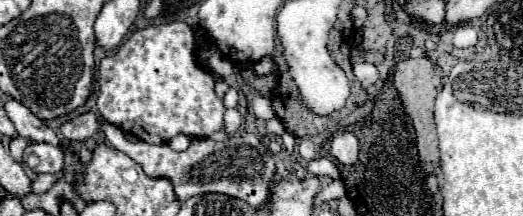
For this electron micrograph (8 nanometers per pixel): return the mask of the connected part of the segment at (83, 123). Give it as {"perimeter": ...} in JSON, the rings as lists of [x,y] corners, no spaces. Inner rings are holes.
{"perimeter":[[[84,113],[84,115],[78,115],[76,119],[64,123],[60,127],[62,135],[70,141],[86,141],[90,137],[94,137],[100,129],[100,121],[94,113]]]}

